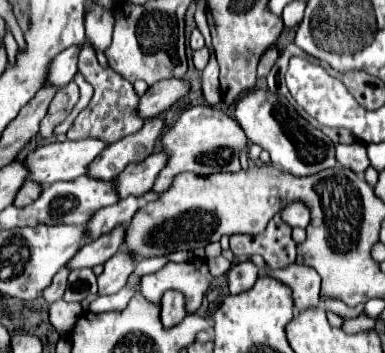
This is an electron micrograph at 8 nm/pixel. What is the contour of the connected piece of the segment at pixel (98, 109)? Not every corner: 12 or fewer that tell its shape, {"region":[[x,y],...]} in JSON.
{"region":[[82,48],[90,104],[68,130],[112,144],[142,128],[134,86]]}

